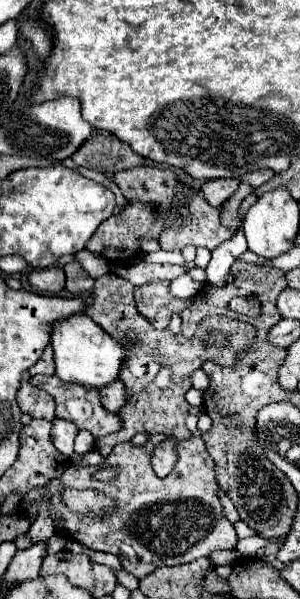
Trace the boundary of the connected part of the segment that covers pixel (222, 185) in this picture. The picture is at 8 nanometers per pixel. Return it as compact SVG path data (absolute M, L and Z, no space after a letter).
M213 179L205 181L201 191L213 207L221 207L239 189L239 179Z

